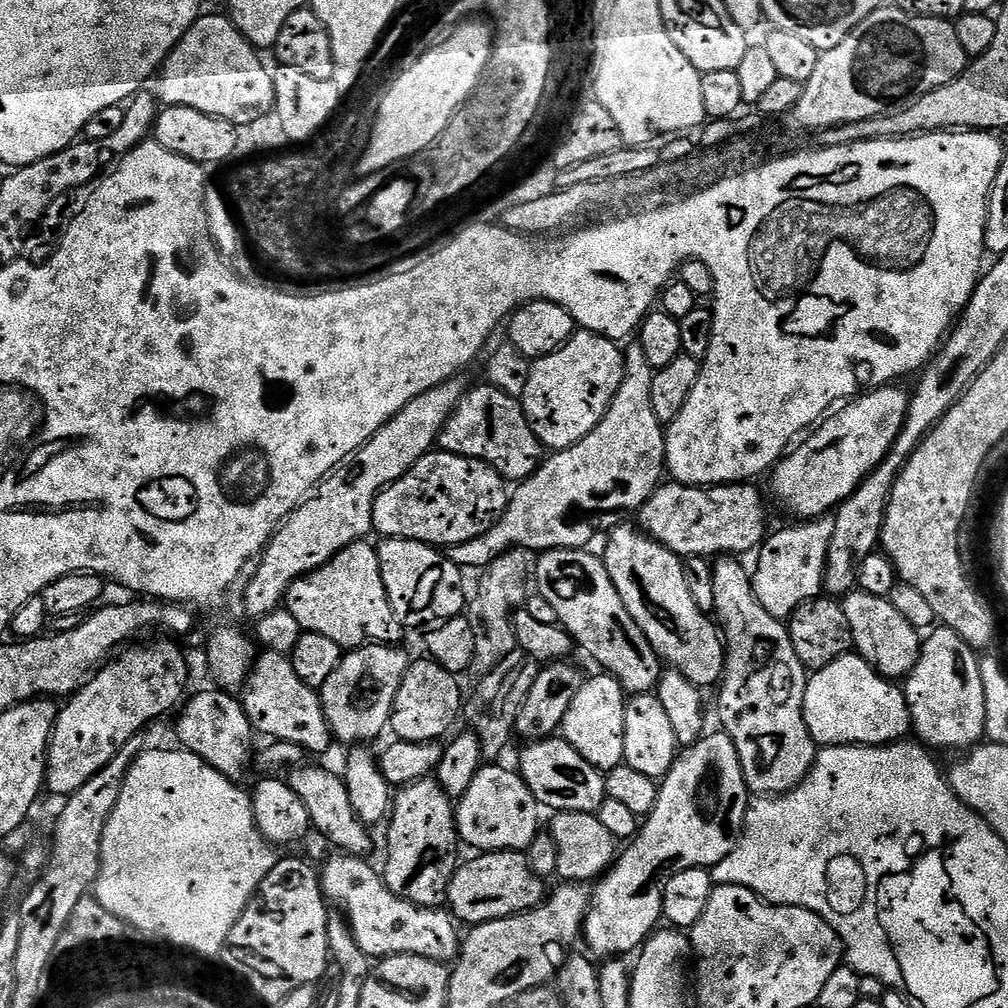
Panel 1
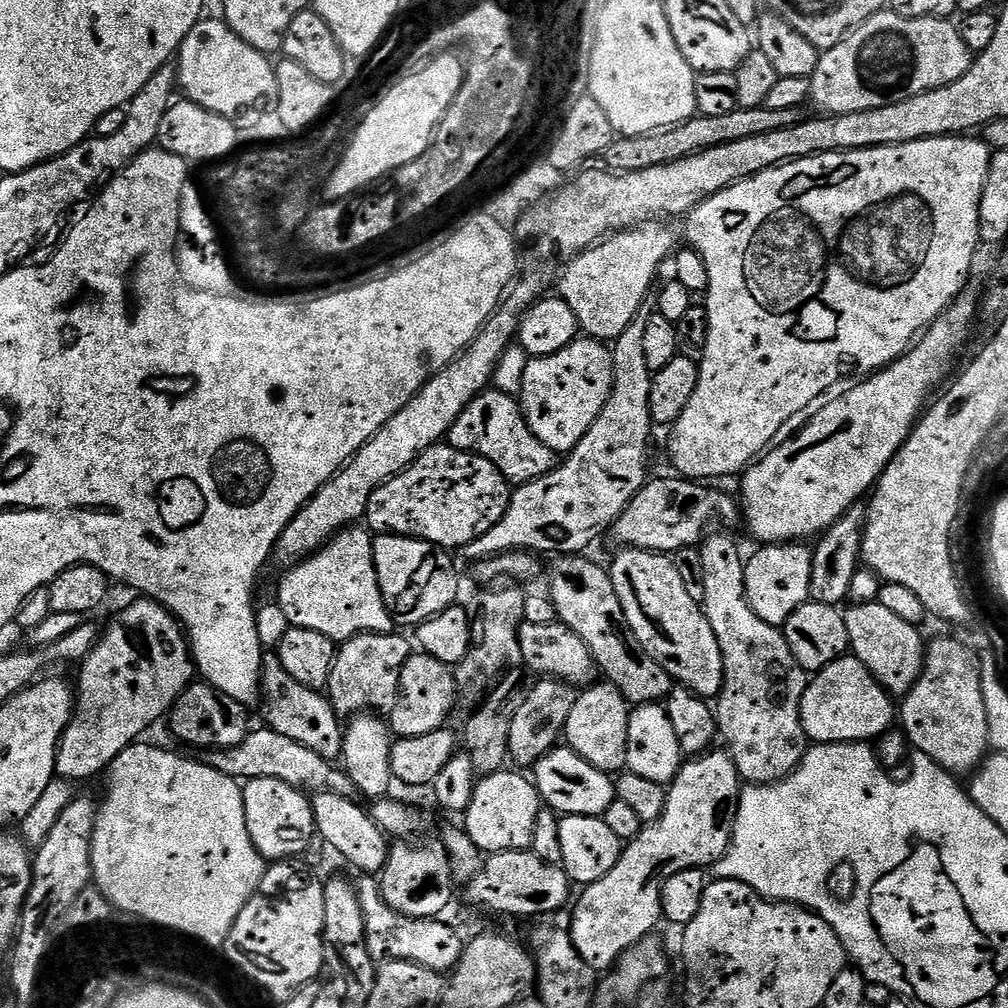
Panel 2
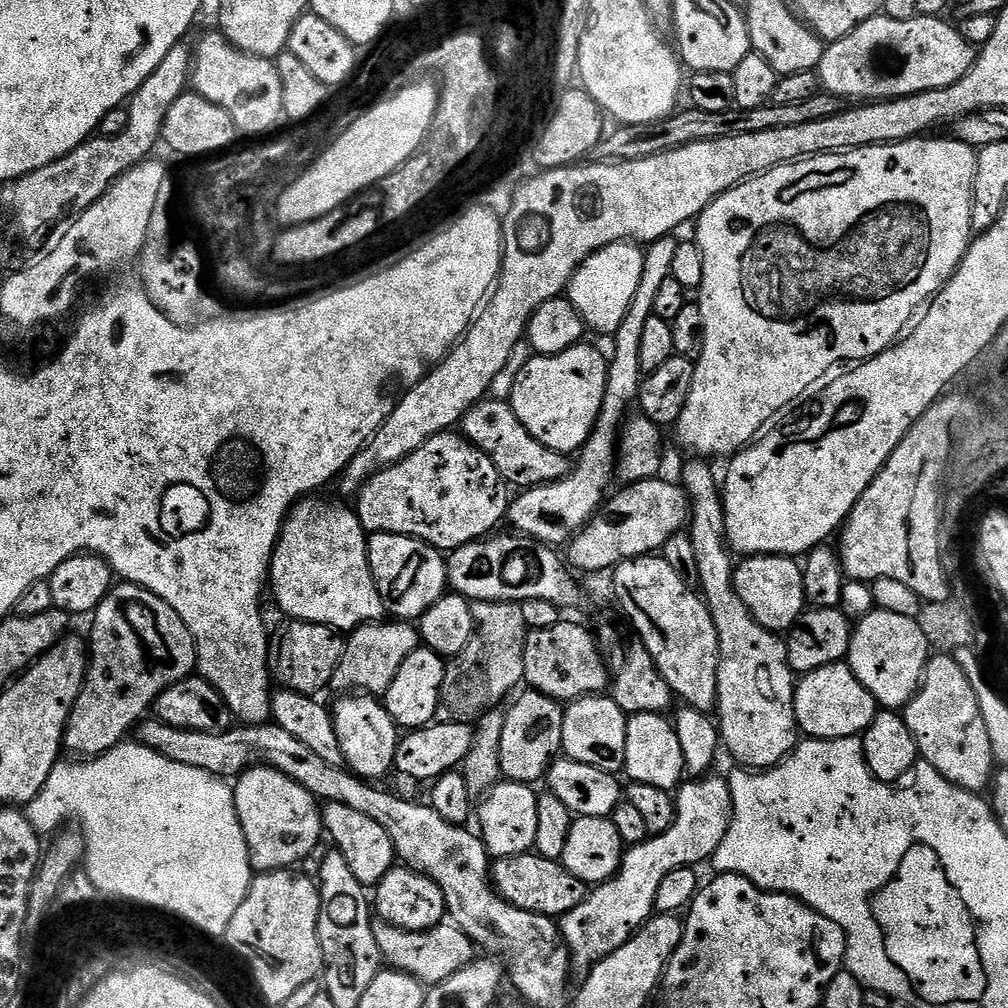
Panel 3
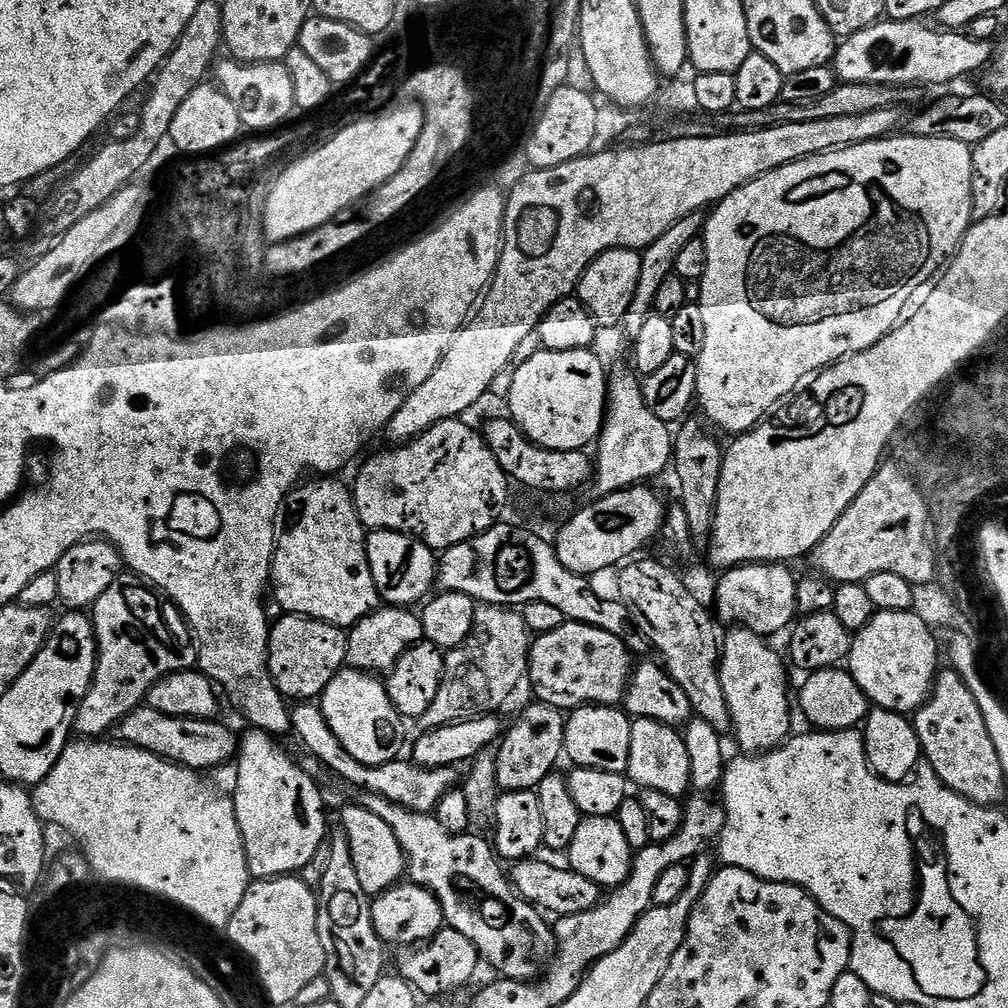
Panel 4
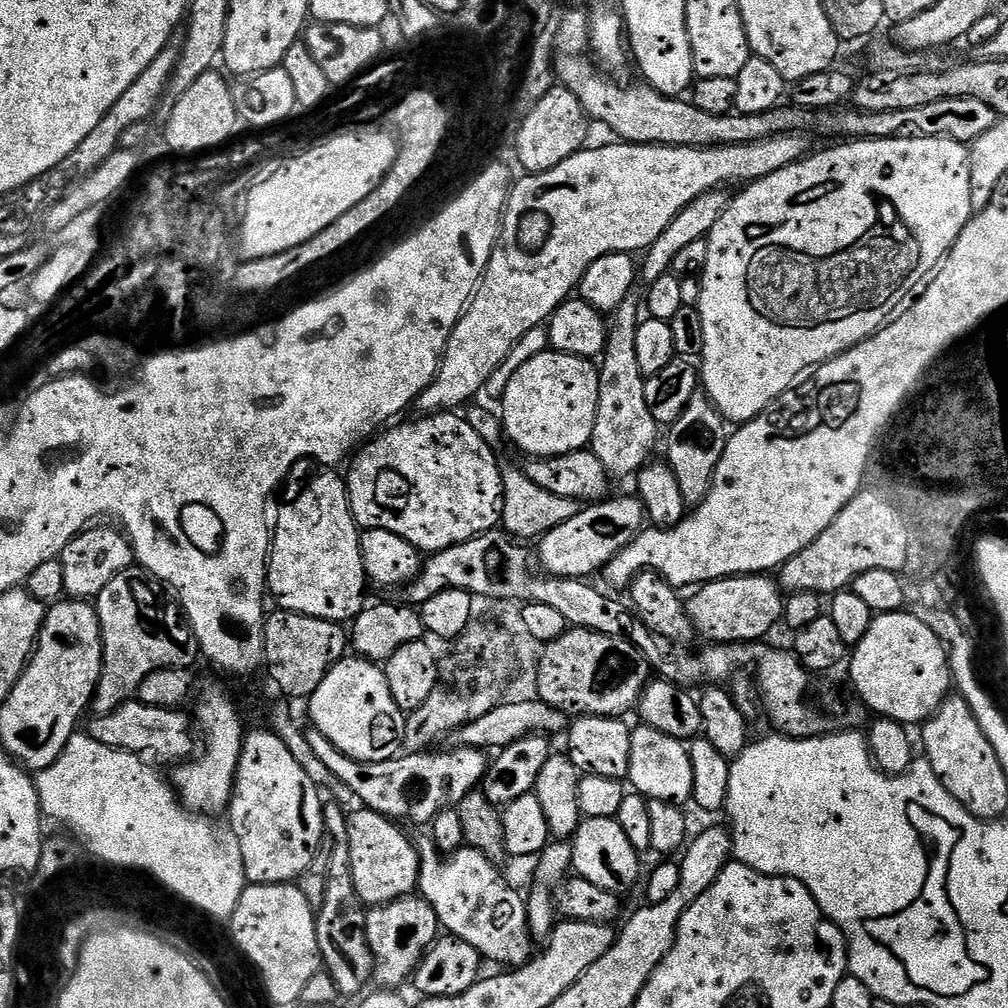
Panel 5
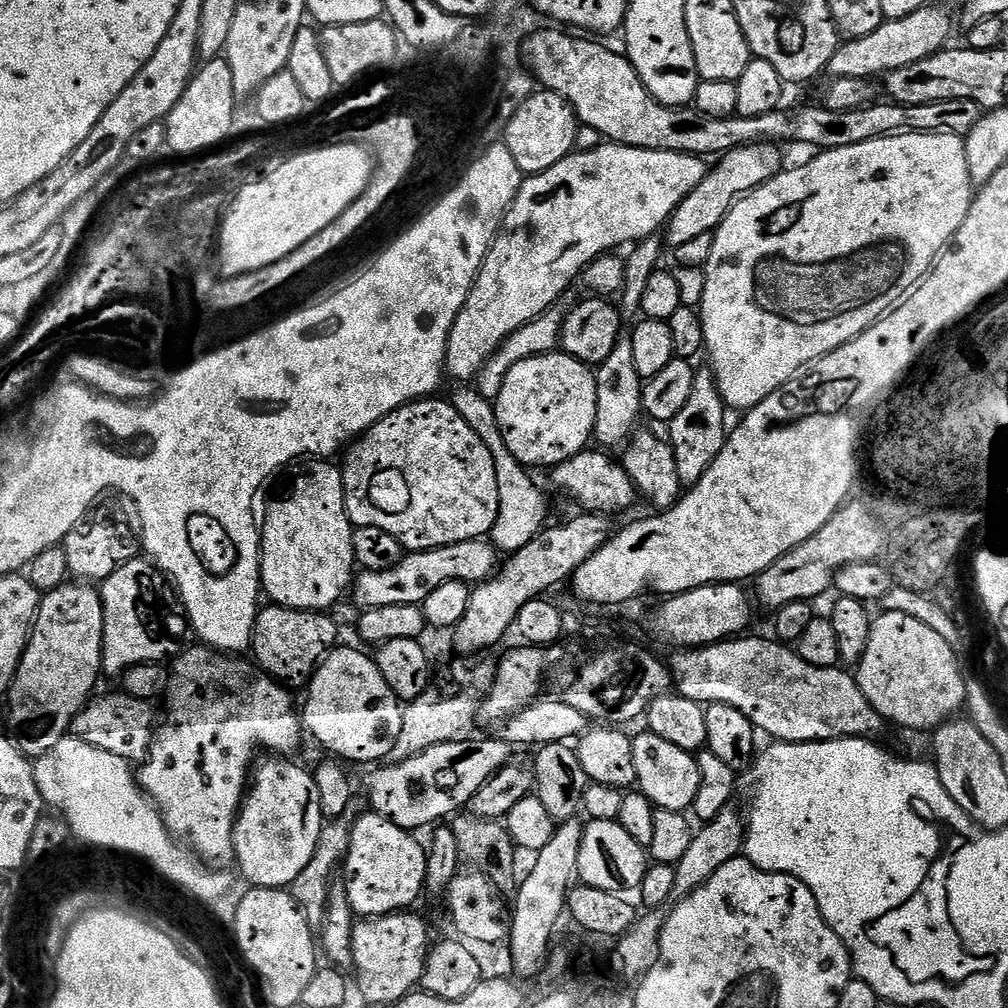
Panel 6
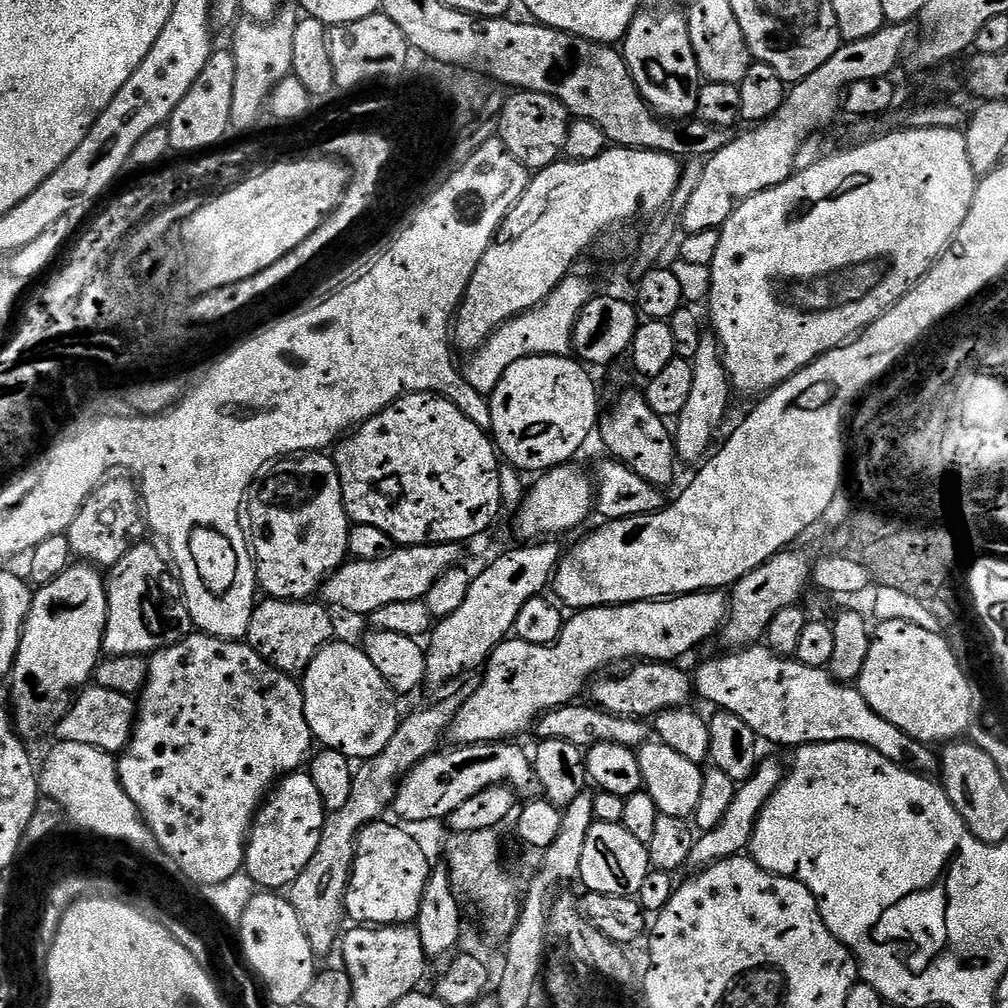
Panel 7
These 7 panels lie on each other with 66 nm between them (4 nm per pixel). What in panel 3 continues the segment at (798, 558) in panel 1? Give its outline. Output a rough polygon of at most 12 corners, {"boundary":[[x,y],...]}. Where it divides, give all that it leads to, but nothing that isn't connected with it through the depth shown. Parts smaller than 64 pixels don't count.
{"boundary":[[790,556],[735,565],[738,598],[787,633],[806,610],[804,570]]}

